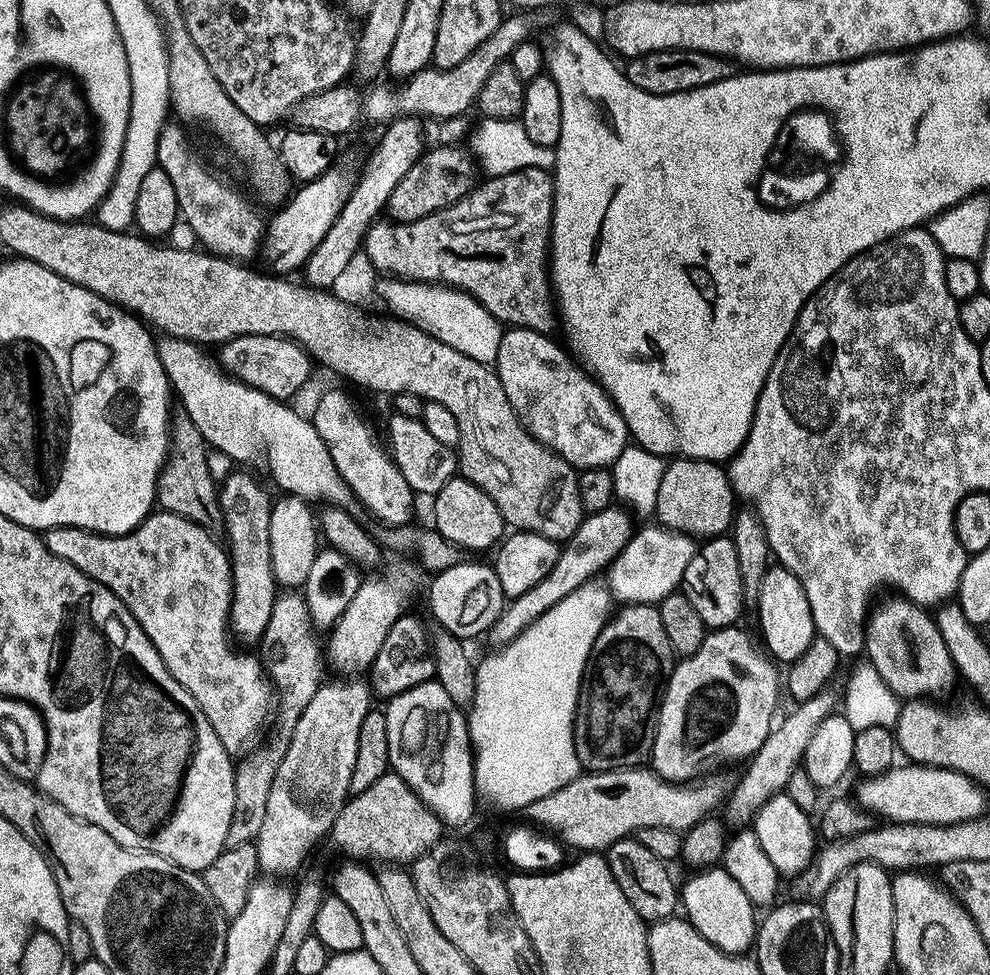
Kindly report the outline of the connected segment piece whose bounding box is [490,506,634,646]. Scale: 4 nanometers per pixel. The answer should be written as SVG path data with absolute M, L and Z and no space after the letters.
M609 506L603 508L601 512L585 515L584 521L578 526L575 534L563 541L560 557L558 562L554 562L550 574L546 574L546 578L542 578L538 586L530 586L526 594L513 596L505 603L502 614L493 622L490 629L490 637L492 636L494 643L500 644L499 646L511 644L542 613L553 608L558 602L562 602L566 594L578 590L582 585L597 577L594 575L599 571L601 573L607 569L617 554L628 545L628 539L634 531L633 517L623 507L620 507L621 509L616 507L620 506Z

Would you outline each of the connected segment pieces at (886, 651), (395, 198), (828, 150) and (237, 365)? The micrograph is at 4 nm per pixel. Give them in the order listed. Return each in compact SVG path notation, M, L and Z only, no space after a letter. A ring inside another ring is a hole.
M899 594L889 595L889 600L884 600L880 605L873 607L869 611L867 621L864 626L864 651L863 655L867 663L881 676L882 682L901 701L919 700L921 698L935 697L935 692L940 692L943 688L948 688L952 684L952 679L957 679L958 673L956 664L952 661L950 650L946 642L942 642L942 634L938 630L935 619L928 616L923 607L913 604L911 600L904 599Z
M460 146L435 147L421 152L414 166L410 166L410 170L406 170L394 190L390 190L386 212L393 221L408 223L411 220L421 220L435 212L443 212L477 186L478 164L471 151L464 149L463 152Z
M796 104L772 132L760 168L752 176L752 200L824 200L836 184L836 176L848 164L848 144L840 132L840 116L828 104Z
M286 336L234 337L221 343L218 350L218 364L229 376L285 402L291 401L291 396L307 382L314 367L303 345Z

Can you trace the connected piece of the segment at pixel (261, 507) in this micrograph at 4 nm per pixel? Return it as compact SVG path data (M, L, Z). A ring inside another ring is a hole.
M232 472L218 488L218 499L220 502L220 515L222 517L223 531L228 531L228 540L226 539L226 551L230 557L230 563L232 565L232 604L228 607L228 619L230 621L230 628L233 633L236 632L244 640L256 640L256 642L263 641L264 631L266 626L270 622L270 614L274 610L274 602L278 595L278 585L274 578L274 570L272 569L272 563L270 562L270 514L272 513L272 505L274 503L273 497L268 497L268 492L251 476L248 472Z

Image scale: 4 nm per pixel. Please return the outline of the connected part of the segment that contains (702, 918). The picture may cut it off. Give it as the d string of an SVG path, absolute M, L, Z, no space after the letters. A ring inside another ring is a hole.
M722 866L705 868L692 875L682 884L682 908L688 911L685 912L687 920L695 924L706 942L718 946L718 950L732 956L747 953L756 942L758 915L750 898L746 898L746 890L742 890Z

